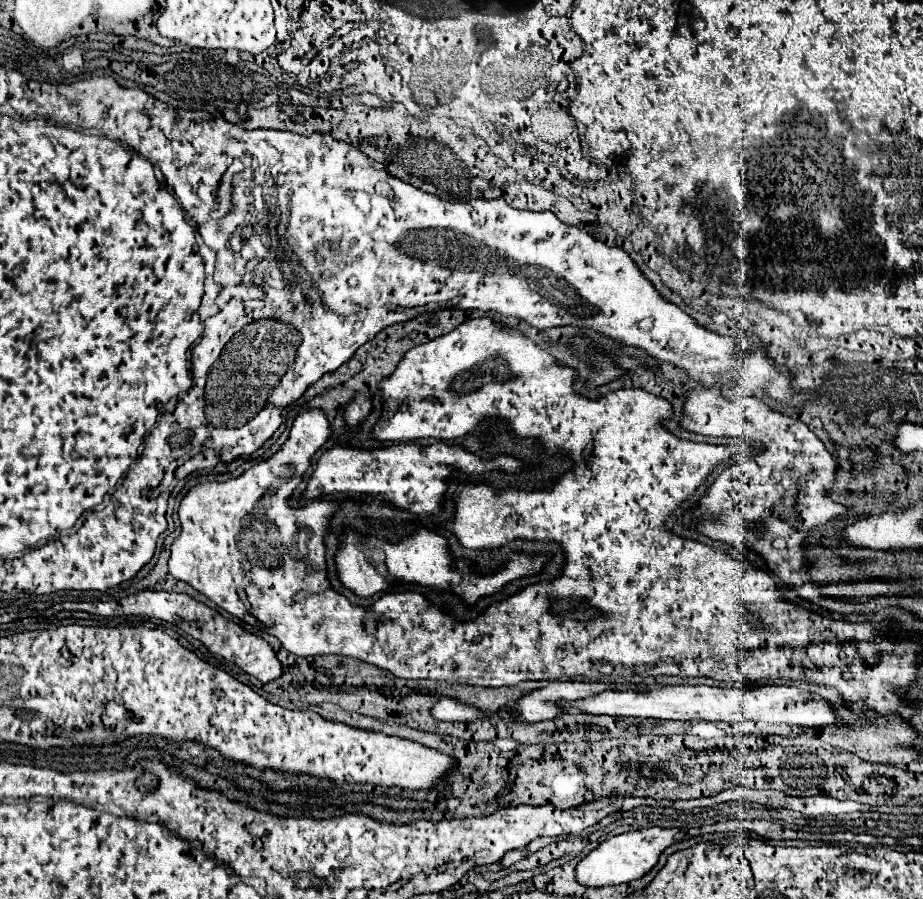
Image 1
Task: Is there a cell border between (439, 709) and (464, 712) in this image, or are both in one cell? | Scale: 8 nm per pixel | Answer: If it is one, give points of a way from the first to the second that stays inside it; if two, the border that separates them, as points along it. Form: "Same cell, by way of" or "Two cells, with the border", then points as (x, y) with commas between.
Same cell, by way of (452, 713)

